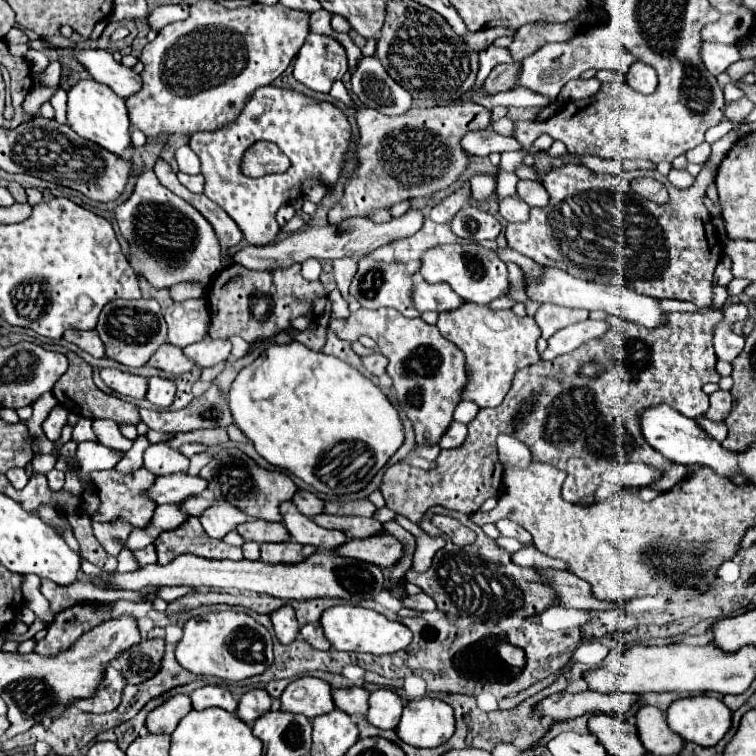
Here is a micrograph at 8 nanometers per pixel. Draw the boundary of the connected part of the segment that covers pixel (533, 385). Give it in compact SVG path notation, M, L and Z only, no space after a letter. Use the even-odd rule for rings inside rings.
M676 312L668 316L670 322L666 322L662 330L642 330L642 326L620 320L606 336L570 354L518 370L504 402L498 408L482 408L468 424L466 442L460 448L442 450L436 460L436 470L426 472L414 466L390 466L386 470L380 486L386 506L414 524L420 524L422 516L432 506L444 506L464 514L478 512L490 496L500 492L494 454L496 436L500 432L522 440L536 460L568 472L562 486L562 498L566 502L578 502L594 494L602 482L600 476L610 464L618 462L644 462L662 470L662 478L652 484L652 488L662 492L682 482L688 468L668 462L646 444L638 421L642 408L654 404L668 404L692 419L708 410L709 397L702 392L702 387L706 382L720 380L712 330L722 320L722 312ZM592 356L594 362L606 368L606 374L596 380L578 374L578 368Z

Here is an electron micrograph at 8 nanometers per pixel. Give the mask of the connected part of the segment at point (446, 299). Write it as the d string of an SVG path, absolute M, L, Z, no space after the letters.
M418 278L416 286L414 286L414 306L420 312L448 312L448 310L456 310L464 304L464 300L454 294L454 290L450 290L446 284L434 284L428 286L426 280Z

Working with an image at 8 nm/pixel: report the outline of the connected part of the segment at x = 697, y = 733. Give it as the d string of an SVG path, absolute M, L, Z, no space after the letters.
M694 696L672 702L666 720L682 740L712 748L730 730L732 712L718 698Z

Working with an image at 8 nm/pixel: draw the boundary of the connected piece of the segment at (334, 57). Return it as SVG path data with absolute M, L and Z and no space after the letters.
M310 32L296 54L294 78L314 92L330 92L332 84L348 72L348 60L342 46L328 36Z

